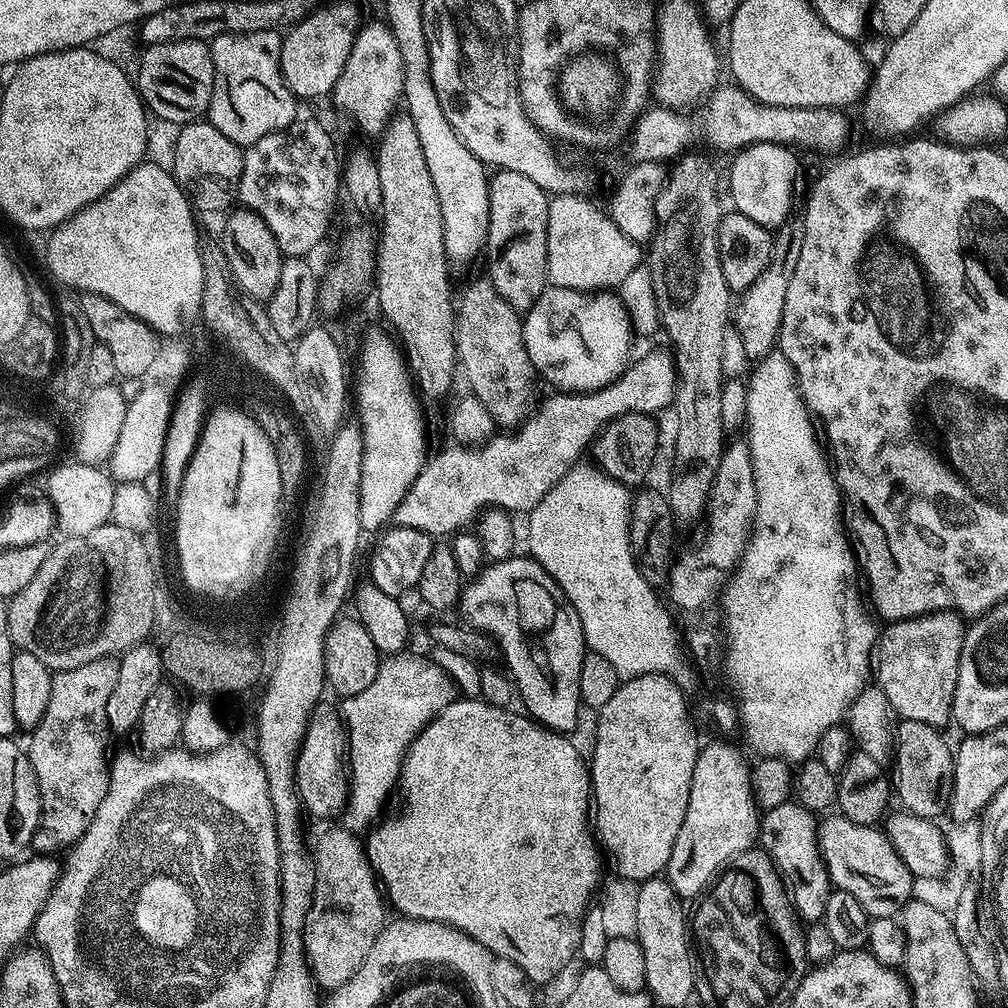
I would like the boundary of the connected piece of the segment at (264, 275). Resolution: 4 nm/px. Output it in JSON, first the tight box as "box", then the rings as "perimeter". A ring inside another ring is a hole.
{"box":[224,206,282,302],"perimeter":[[[243,206],[229,211],[224,220],[224,253],[232,274],[240,289],[254,299],[266,302],[278,286],[278,274],[282,270],[282,253],[270,226],[256,212]]]}

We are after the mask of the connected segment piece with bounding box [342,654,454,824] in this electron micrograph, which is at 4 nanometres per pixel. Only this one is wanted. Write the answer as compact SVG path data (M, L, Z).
M389 655L381 663L374 682L370 682L362 694L343 701L342 715L348 733L346 764L350 769L350 813L356 824L381 819L384 799L401 779L408 749L454 696L452 679L431 658L408 655Z

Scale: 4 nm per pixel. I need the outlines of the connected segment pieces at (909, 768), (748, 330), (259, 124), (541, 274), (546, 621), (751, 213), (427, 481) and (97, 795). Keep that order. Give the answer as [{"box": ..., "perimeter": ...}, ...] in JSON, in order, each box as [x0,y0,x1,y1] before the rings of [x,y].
[{"box":[894,720,954,820],"perimeter":[[[900,720],[896,725],[894,749],[894,792],[900,795],[905,809],[914,816],[936,820],[945,815],[952,796],[952,773],[954,748],[944,741],[945,733],[926,722]]]},{"box":[734,222,804,358],"perimeter":[[[788,222],[775,233],[772,265],[760,276],[758,282],[750,287],[740,297],[740,305],[734,308],[734,332],[740,335],[744,348],[753,352],[759,358],[771,351],[777,343],[780,334],[780,323],[786,302],[786,286],[792,277],[792,268],[798,262],[798,254],[802,250],[804,237],[803,223]]]},{"box":[207,31,298,146],"perimeter":[[[279,31],[234,34],[227,32],[210,41],[214,62],[214,94],[207,119],[230,142],[247,146],[266,134],[289,128],[297,119],[298,97],[288,89],[280,69]]]},{"box":[486,170,550,314],"perimeter":[[[500,170],[491,177],[488,197],[490,198],[490,222],[488,223],[486,256],[492,259],[492,265],[488,268],[487,279],[494,286],[496,293],[512,309],[518,313],[527,314],[550,284],[547,268],[547,216],[550,196],[536,183],[530,182],[530,178]]]},{"box":[458,554,586,734],"perimeter":[[[513,554],[507,560],[497,560],[480,569],[471,581],[463,585],[458,601],[458,612],[464,615],[467,627],[485,633],[496,642],[502,660],[508,663],[507,671],[514,681],[518,700],[524,703],[523,711],[537,724],[561,734],[571,733],[576,719],[582,713],[578,678],[582,674],[582,662],[586,655],[584,631],[578,618],[578,610],[562,594],[558,582],[546,574],[544,567],[531,555]]]},{"box":[728,144,800,229],"perimeter":[[[752,144],[739,149],[731,157],[732,177],[728,180],[732,200],[736,203],[733,204],[735,211],[746,214],[746,218],[754,218],[754,222],[764,228],[779,229],[791,217],[788,215],[796,196],[796,175],[800,172],[800,164],[795,154],[791,147],[782,144]]]},{"box":[394,351,678,538],"perimeter":[[[671,351],[668,352],[648,352],[640,361],[637,359],[634,363],[631,363],[624,372],[624,375],[619,380],[615,380],[613,384],[608,384],[605,388],[600,388],[597,392],[588,392],[585,394],[577,394],[574,392],[560,392],[559,394],[552,394],[548,401],[541,403],[539,408],[535,411],[535,414],[528,420],[526,420],[523,426],[519,429],[520,436],[512,436],[516,434],[504,434],[508,436],[500,436],[501,434],[493,435],[492,439],[481,448],[473,448],[470,446],[451,446],[445,452],[436,455],[425,465],[423,471],[420,472],[420,476],[417,478],[414,486],[408,491],[406,498],[403,499],[396,515],[394,517],[395,523],[400,526],[422,526],[424,533],[427,536],[433,538],[439,538],[439,536],[451,537],[453,534],[459,533],[461,530],[467,529],[468,523],[475,521],[477,517],[489,508],[502,508],[509,514],[527,514],[532,511],[534,506],[538,506],[538,502],[542,502],[542,498],[546,498],[546,494],[550,494],[550,490],[560,481],[567,472],[569,472],[575,464],[581,463],[584,451],[588,448],[588,443],[595,441],[599,437],[602,429],[611,424],[617,416],[624,416],[627,412],[647,412],[649,414],[657,414],[663,408],[671,409],[676,399],[676,389],[678,387],[678,373],[676,370],[676,362]]]},{"box":[26,658,119,854],"perimeter":[[[112,658],[56,672],[52,677],[50,706],[39,726],[31,729],[32,741],[26,744],[40,791],[40,827],[31,842],[37,853],[56,854],[59,848],[77,844],[106,798],[110,767],[106,706],[119,677],[119,663]]]}]

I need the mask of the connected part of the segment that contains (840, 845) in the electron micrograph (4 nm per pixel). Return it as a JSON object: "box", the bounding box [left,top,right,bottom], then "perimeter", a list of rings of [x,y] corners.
{"box":[818,814,914,917],"perimeter":[[[839,814],[832,815],[819,825],[818,831],[820,853],[824,855],[833,885],[841,892],[854,894],[869,917],[896,916],[913,899],[914,877],[898,850],[894,850],[887,831],[871,824],[854,824]]]}

